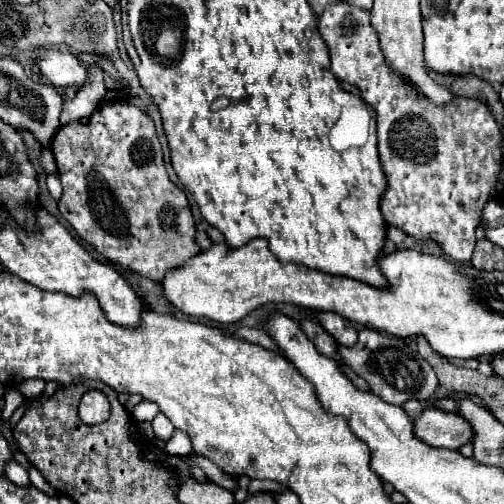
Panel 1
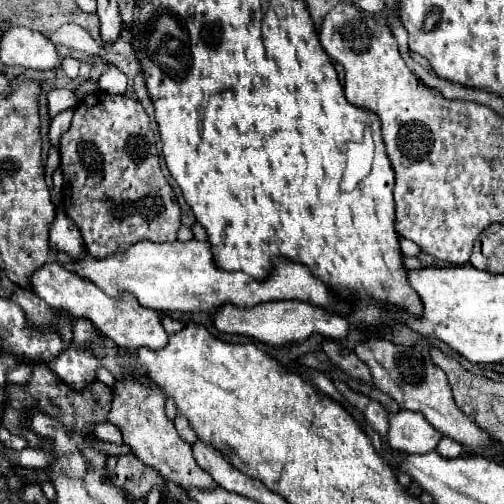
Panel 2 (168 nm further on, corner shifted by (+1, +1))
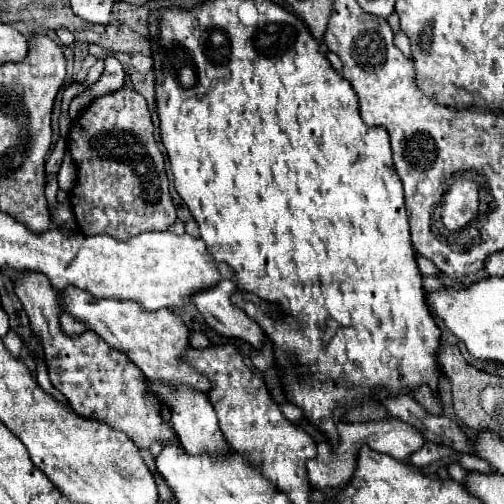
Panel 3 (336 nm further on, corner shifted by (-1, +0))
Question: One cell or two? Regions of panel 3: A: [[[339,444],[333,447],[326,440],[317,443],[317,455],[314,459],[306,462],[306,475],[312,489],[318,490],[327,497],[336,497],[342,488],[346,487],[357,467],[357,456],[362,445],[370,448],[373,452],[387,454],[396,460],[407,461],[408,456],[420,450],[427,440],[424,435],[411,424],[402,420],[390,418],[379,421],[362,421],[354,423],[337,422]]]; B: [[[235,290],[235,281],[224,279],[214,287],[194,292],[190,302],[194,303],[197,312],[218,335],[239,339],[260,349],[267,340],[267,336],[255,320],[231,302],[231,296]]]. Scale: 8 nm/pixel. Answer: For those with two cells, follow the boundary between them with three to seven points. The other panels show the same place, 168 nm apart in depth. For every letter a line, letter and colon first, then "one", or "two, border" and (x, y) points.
A: one
B: one

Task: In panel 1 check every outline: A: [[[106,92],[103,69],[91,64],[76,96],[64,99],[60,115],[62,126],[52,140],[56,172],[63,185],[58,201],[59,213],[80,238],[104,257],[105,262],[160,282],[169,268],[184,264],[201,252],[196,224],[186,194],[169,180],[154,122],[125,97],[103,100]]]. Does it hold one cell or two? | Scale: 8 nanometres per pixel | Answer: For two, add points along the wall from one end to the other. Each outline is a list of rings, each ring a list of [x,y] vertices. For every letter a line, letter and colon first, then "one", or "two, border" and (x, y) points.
A: two, border (102, 99), (89, 115), (62, 125)

